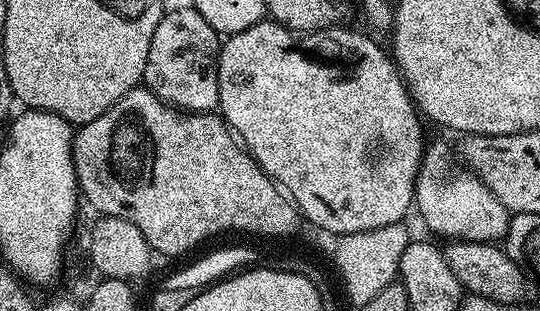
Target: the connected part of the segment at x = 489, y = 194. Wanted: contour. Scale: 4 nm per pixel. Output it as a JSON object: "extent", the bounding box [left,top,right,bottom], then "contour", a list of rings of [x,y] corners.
{"extent":[413,148,509,242],"contour":[[[433,148],[424,153],[421,157],[421,167],[417,169],[417,185],[413,188],[413,199],[415,201],[415,212],[421,215],[421,220],[437,236],[446,236],[446,241],[470,240],[471,242],[497,242],[509,229],[509,209],[495,198],[495,194],[479,177],[470,174],[468,171],[453,176],[449,169],[449,156],[441,148]]]}

